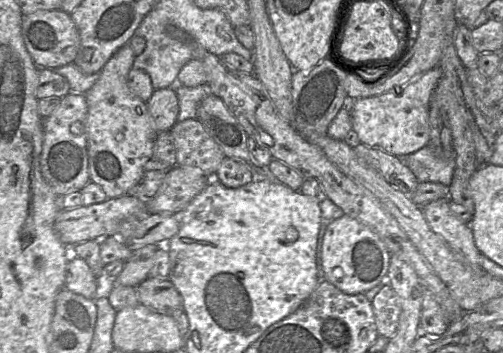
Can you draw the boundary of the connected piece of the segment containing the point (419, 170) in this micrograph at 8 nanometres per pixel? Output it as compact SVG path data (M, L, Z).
M425 146L422 149L401 157L419 183L434 182L449 186L455 169L455 152L453 158L439 159Z

